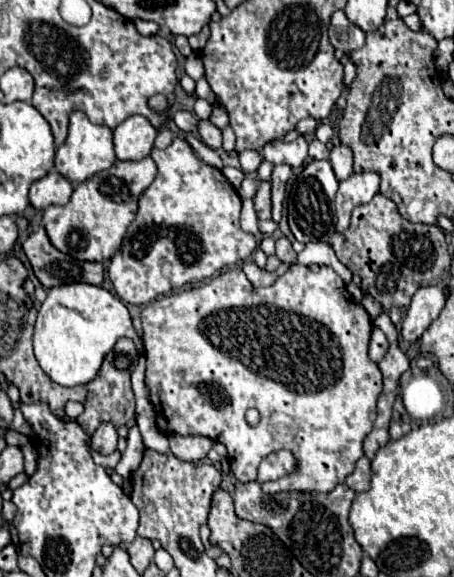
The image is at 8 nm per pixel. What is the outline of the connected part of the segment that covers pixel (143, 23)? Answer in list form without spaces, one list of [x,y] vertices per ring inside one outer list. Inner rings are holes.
[[[135,18],[133,22],[135,22],[135,28],[139,30],[139,34],[143,34],[143,36],[151,36],[159,30],[159,26],[155,22],[147,22],[147,20],[141,20],[141,18]]]

